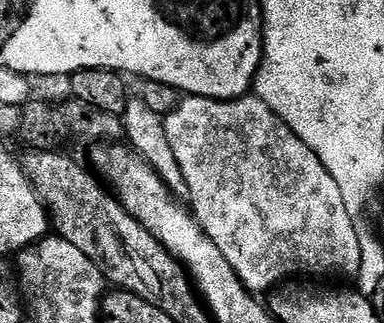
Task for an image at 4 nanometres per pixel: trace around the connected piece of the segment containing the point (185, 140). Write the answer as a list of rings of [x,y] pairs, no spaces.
[[[254,94],[244,95],[241,98],[221,101],[216,98],[184,97],[173,113],[164,117],[166,136],[173,152],[176,153],[177,164],[181,167],[181,176],[185,178],[187,188],[186,197],[190,213],[194,214],[199,226],[213,240],[221,251],[221,256],[229,261],[233,272],[245,284],[245,288],[252,292],[270,291],[272,288],[294,279],[296,276],[311,276],[307,274],[351,274],[358,275],[361,268],[361,244],[359,243],[359,226],[356,219],[349,216],[349,208],[345,208],[345,200],[341,196],[341,188],[337,188],[337,180],[329,176],[325,164],[317,160],[317,152],[291,130],[289,124],[282,122],[269,104],[265,104]]]

